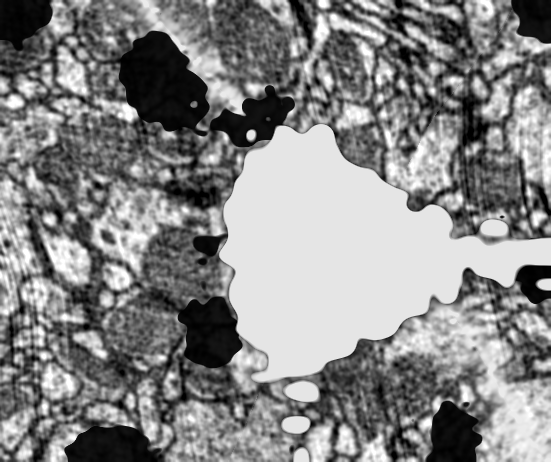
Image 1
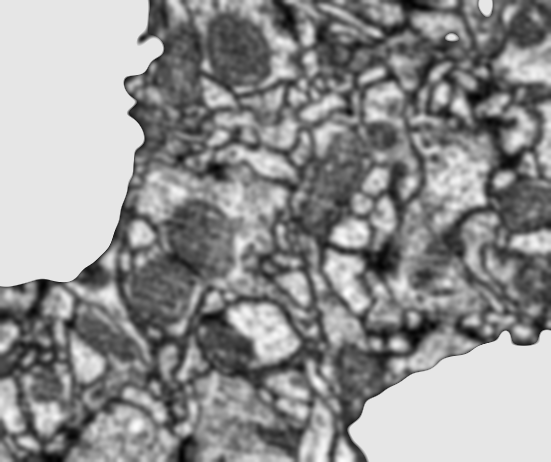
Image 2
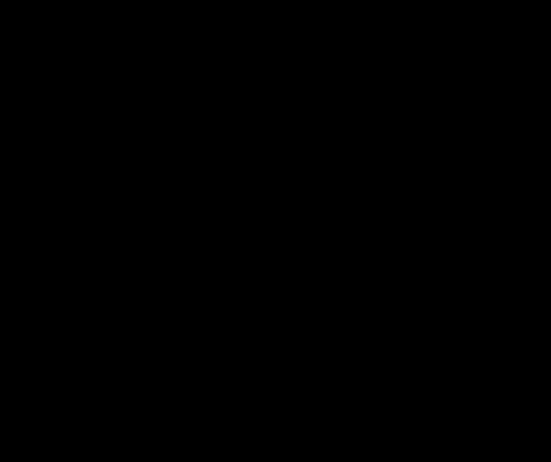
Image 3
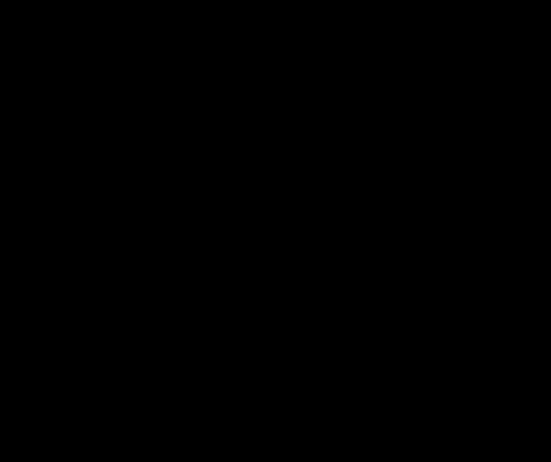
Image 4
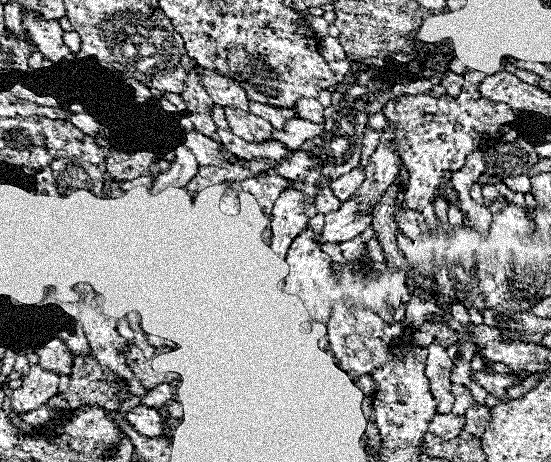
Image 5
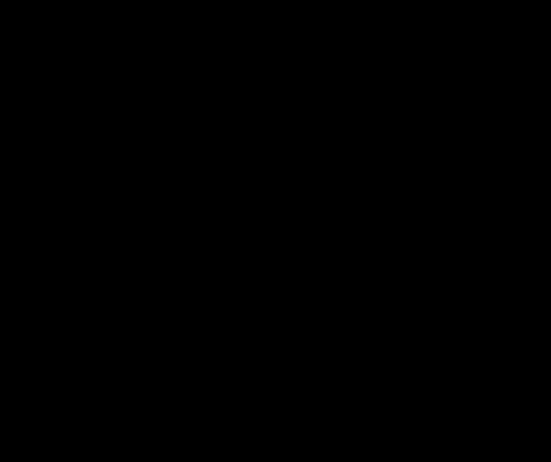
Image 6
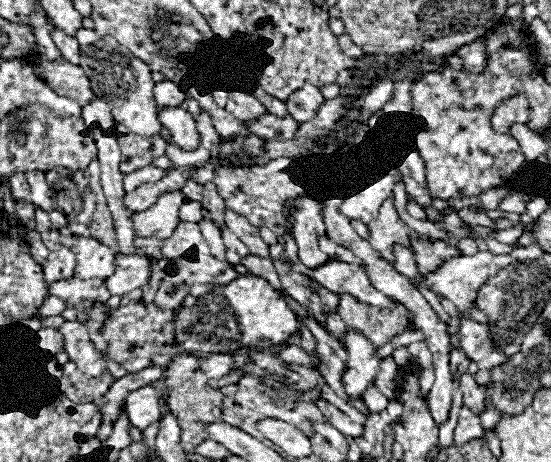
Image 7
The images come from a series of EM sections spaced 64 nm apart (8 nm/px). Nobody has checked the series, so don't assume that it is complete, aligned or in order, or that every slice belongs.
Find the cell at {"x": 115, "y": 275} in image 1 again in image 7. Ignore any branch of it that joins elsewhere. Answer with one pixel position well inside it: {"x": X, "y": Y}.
{"x": 158, "y": 222}

